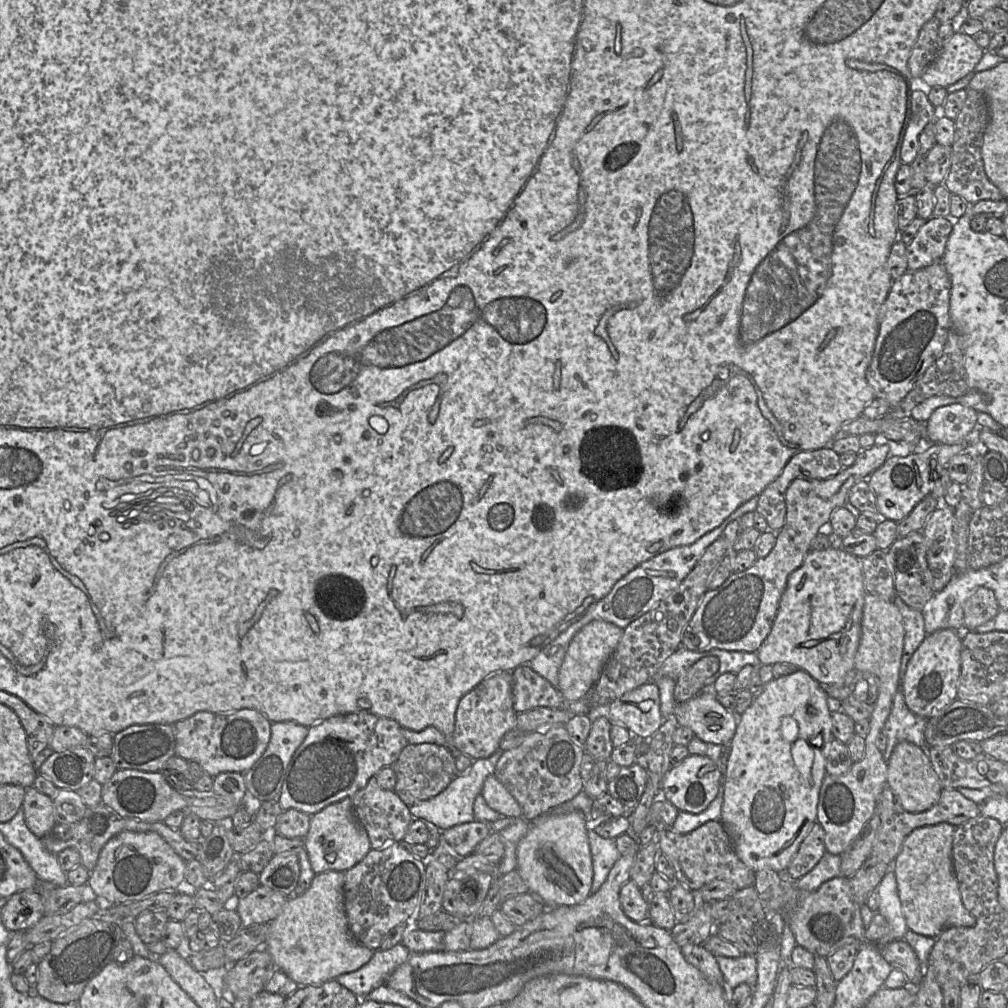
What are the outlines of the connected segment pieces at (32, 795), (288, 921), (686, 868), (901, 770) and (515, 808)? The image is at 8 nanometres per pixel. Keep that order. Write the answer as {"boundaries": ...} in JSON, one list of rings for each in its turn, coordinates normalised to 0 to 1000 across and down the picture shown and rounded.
{"boundaries":[[[[34,781],[26,782],[22,803],[28,821],[39,832],[56,817],[52,793]]],[[[323,864],[311,871],[303,886],[287,890],[280,905],[268,916],[263,940],[275,961],[284,965],[297,979],[316,977],[355,962],[371,943],[355,935],[348,926],[341,898],[342,866]]],[[[704,813],[682,827],[669,823],[654,824],[651,829],[654,846],[657,846],[670,863],[670,873],[686,884],[692,884],[709,873],[726,876],[731,883],[748,878],[750,866],[730,848],[726,834],[714,813]]],[[[895,735],[887,741],[880,759],[880,778],[897,804],[904,807],[915,806],[931,796],[935,780],[922,753],[921,744]]],[[[490,768],[481,773],[477,788],[483,799],[497,809],[506,812],[518,811],[515,797]]]]}

